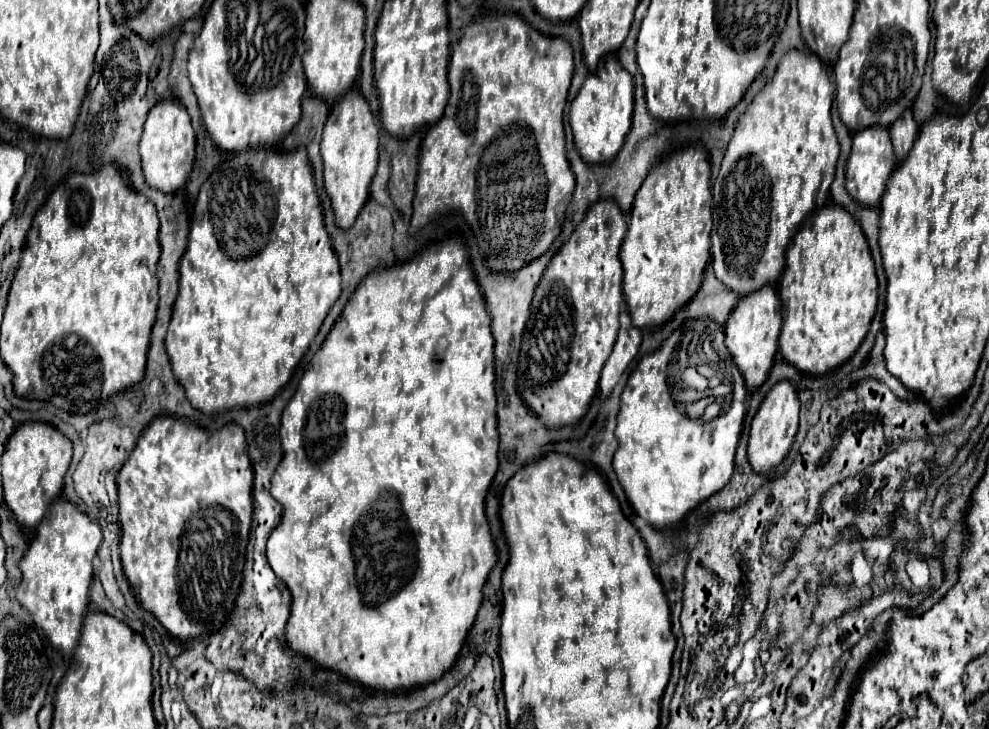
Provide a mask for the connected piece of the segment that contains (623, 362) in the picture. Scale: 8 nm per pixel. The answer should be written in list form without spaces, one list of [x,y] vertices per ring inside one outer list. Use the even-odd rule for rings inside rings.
[[[626,311],[620,313],[620,331],[618,331],[618,339],[616,339],[616,347],[612,351],[612,355],[608,357],[602,377],[600,377],[600,395],[602,397],[610,397],[618,379],[622,377],[622,373],[626,371],[626,367],[630,365],[630,361],[636,357],[638,347],[642,343],[642,333],[632,327],[632,321],[628,317]]]

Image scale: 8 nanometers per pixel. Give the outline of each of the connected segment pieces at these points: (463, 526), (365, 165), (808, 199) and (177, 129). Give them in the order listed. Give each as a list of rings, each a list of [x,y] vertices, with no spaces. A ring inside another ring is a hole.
[[[446,239],[440,245],[422,251],[422,255],[418,255],[416,259],[410,259],[404,265],[396,265],[390,269],[378,269],[374,273],[370,273],[358,287],[356,293],[352,295],[352,301],[348,301],[344,313],[340,315],[340,321],[336,321],[336,325],[332,327],[332,333],[328,333],[322,349],[316,353],[316,357],[312,357],[312,365],[306,369],[296,395],[292,397],[292,401],[288,403],[284,415],[282,415],[282,427],[280,427],[280,437],[282,437],[282,451],[284,457],[272,477],[272,497],[282,503],[284,507],[284,515],[280,525],[274,529],[274,533],[268,539],[268,559],[270,565],[274,569],[274,573],[284,579],[284,583],[288,585],[288,589],[292,591],[292,615],[288,619],[286,625],[286,643],[290,649],[294,649],[296,653],[312,659],[318,667],[322,669],[330,669],[330,671],[340,671],[342,675],[346,675],[350,681],[362,685],[366,691],[376,693],[376,691],[410,691],[428,683],[438,681],[458,659],[458,653],[476,621],[478,609],[482,607],[484,601],[484,583],[488,579],[488,573],[492,571],[492,567],[498,561],[498,549],[490,531],[490,523],[486,517],[486,509],[484,509],[484,499],[488,493],[488,487],[494,481],[494,475],[498,471],[498,429],[496,429],[496,395],[494,395],[494,377],[496,377],[496,367],[494,367],[494,341],[492,341],[492,333],[490,333],[490,317],[488,317],[488,309],[484,305],[484,297],[480,295],[480,287],[476,283],[474,271],[468,263],[468,255],[466,255],[466,247],[460,239]],[[308,453],[328,453],[328,457],[324,457],[324,461],[316,461],[316,457],[308,457]]]
[[[358,89],[348,91],[334,103],[324,125],[320,151],[324,159],[324,189],[332,203],[334,221],[340,229],[348,229],[348,225],[356,221],[364,201],[368,201],[368,187],[378,165],[378,125],[370,113],[368,101]]]
[[[794,49],[782,57],[774,77],[754,97],[734,129],[734,137],[712,187],[712,267],[718,281],[740,297],[754,293],[764,285],[778,283],[784,271],[784,253],[796,235],[796,229],[800,229],[812,209],[820,209],[820,205],[826,205],[828,201],[840,155],[840,145],[830,119],[832,97],[834,81],[818,55]]]
[[[176,99],[156,103],[148,113],[140,141],[140,157],[146,183],[158,191],[176,193],[180,187],[186,185],[192,173],[194,149],[196,149],[196,133],[186,107]]]

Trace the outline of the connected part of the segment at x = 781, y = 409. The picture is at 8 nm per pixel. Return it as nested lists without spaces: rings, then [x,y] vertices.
[[[780,381],[772,387],[772,391],[762,401],[758,413],[754,415],[752,429],[750,429],[750,441],[748,441],[748,461],[754,467],[756,473],[768,473],[770,469],[778,467],[786,455],[790,453],[790,447],[794,443],[796,431],[798,431],[798,411],[800,401],[796,395],[796,389],[790,381]]]

